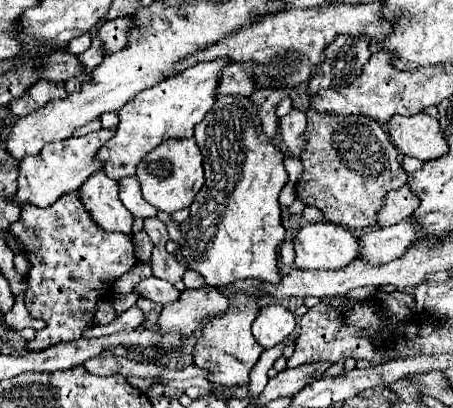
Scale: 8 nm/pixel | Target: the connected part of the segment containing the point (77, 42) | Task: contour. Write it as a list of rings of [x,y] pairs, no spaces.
[[[82,34],[82,36],[76,36],[70,44],[68,44],[68,50],[72,54],[82,54],[84,50],[90,48],[90,42],[92,42],[92,34]]]

